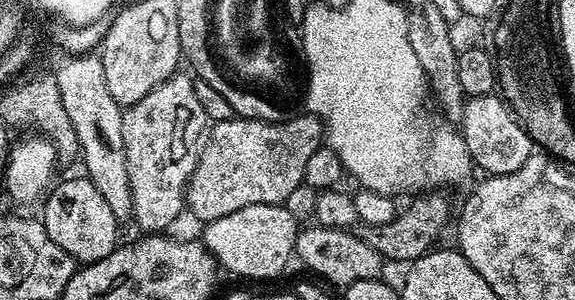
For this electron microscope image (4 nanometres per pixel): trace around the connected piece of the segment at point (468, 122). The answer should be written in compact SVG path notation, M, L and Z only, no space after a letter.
M496 93L468 99L458 130L464 136L473 164L479 170L481 167L485 176L514 173L514 169L526 165L528 158L534 154L534 144L526 129L522 129L507 103Z

